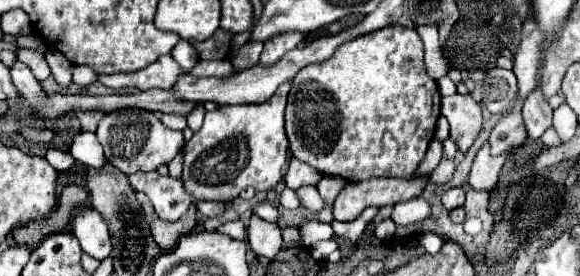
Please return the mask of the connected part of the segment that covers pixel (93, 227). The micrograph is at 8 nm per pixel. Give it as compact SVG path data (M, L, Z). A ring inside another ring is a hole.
M81 206L75 210L71 218L71 232L79 240L81 248L97 258L103 260L111 252L111 236L107 230L107 222L103 222L101 214L91 206Z

